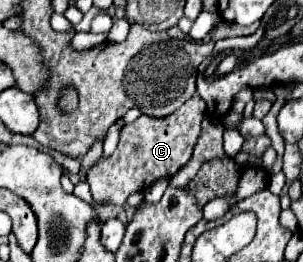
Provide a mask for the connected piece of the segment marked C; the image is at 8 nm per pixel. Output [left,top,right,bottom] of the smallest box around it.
[87,94,207,207]

